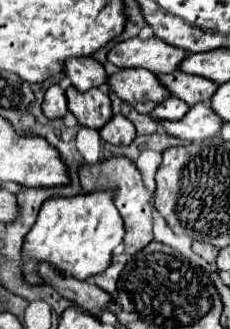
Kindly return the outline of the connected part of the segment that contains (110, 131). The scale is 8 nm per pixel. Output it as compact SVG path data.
M115 114L101 130L101 138L109 144L129 144L135 138L135 126L121 114Z

